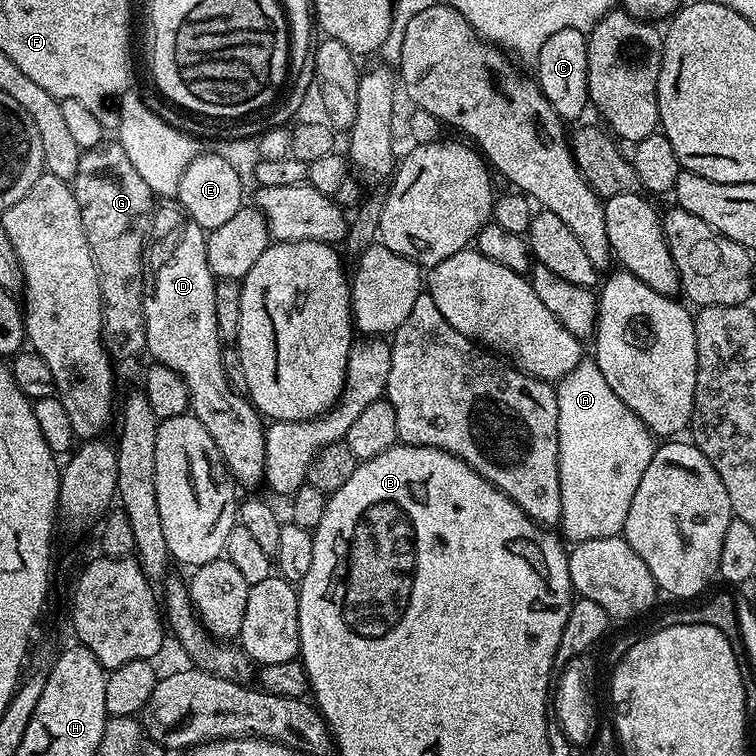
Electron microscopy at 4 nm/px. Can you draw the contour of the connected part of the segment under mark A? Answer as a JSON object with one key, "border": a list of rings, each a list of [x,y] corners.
{"border":[[[581,359],[580,364],[574,366],[574,370],[570,370],[570,374],[566,374],[558,381],[555,390],[556,401],[558,402],[558,454],[560,455],[560,497],[562,498],[562,514],[559,527],[564,528],[565,533],[563,532],[563,535],[569,541],[572,539],[572,542],[576,544],[581,544],[587,540],[619,536],[624,531],[626,514],[630,514],[630,502],[634,502],[638,482],[642,482],[642,474],[646,474],[646,466],[650,466],[650,458],[656,453],[657,441],[638,418],[638,414],[634,414],[634,410],[630,410],[630,406],[626,406],[626,402],[622,402],[622,398],[618,398],[618,394],[614,394],[614,390],[610,390],[610,385],[606,383],[606,378],[602,378],[602,370],[598,370],[595,359]]]}

